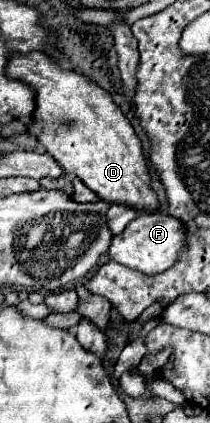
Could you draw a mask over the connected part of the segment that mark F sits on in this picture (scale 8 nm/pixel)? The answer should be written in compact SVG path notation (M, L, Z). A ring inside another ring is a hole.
M150 212L150 214L140 214L126 226L122 234L114 236L108 252L112 260L116 260L118 264L130 266L142 274L160 274L166 268L174 266L184 250L186 250L186 226L182 224L182 220L170 214Z

